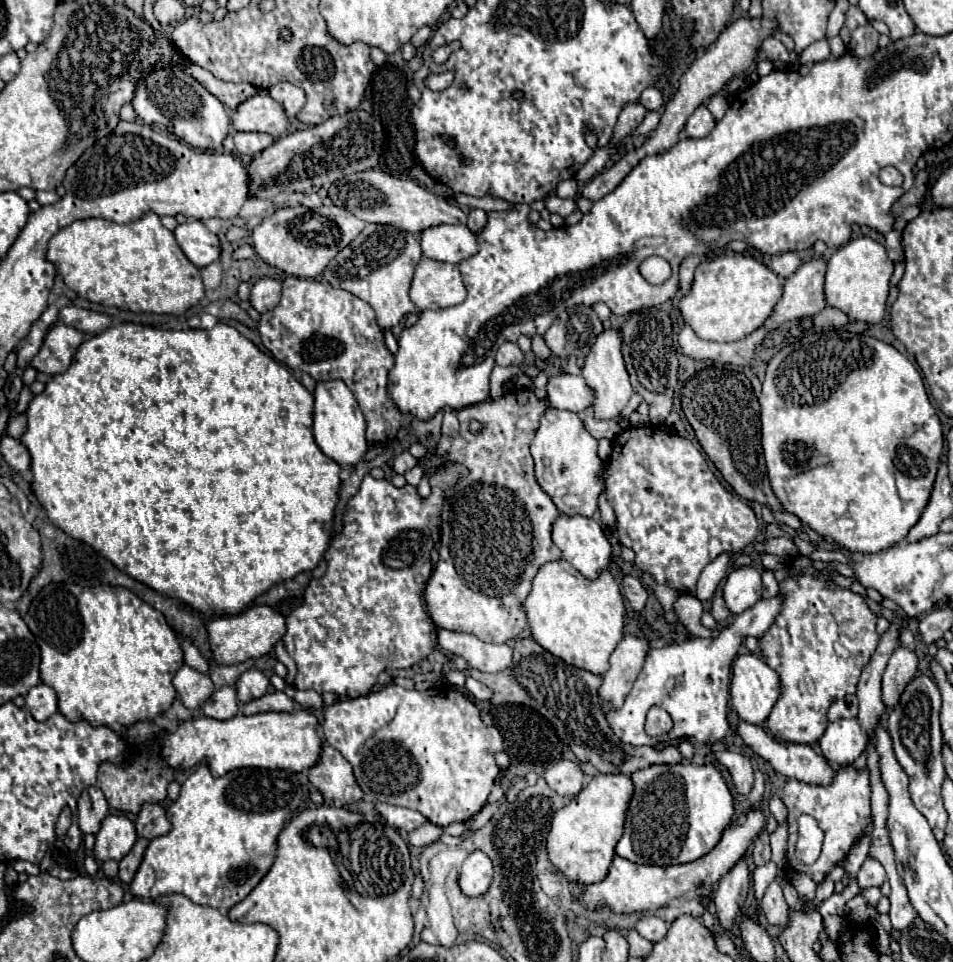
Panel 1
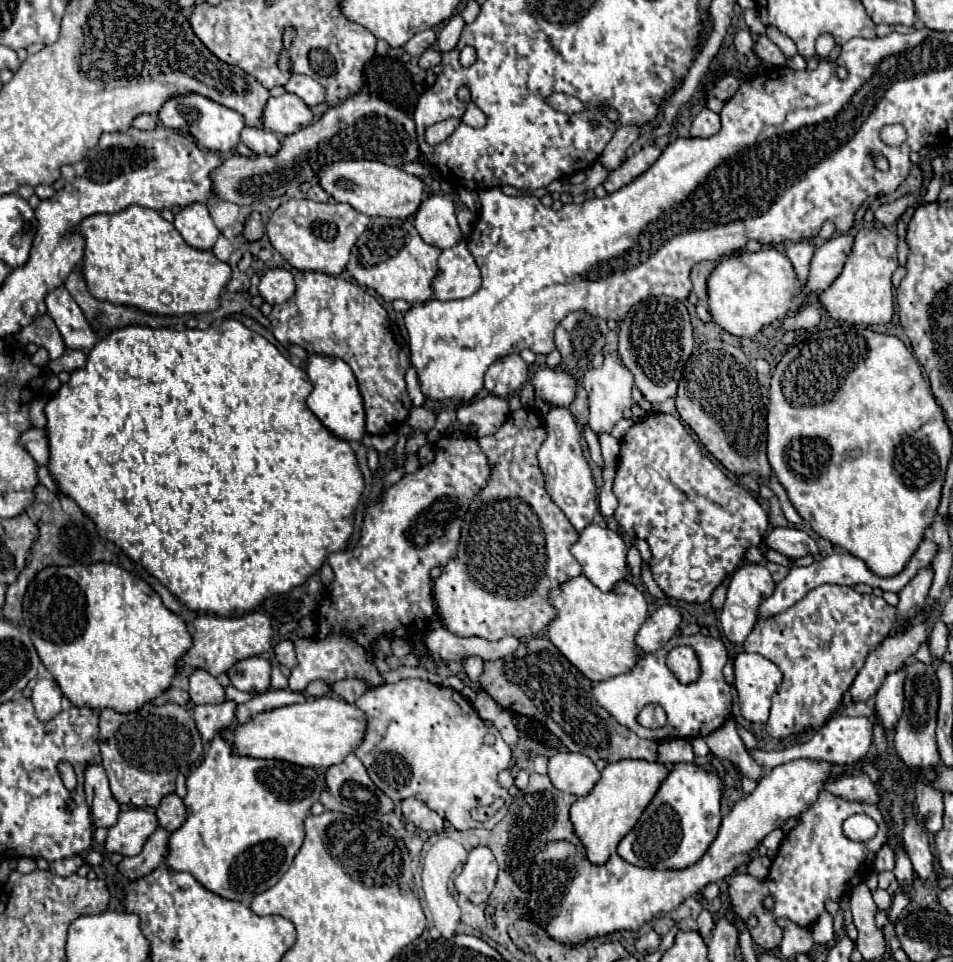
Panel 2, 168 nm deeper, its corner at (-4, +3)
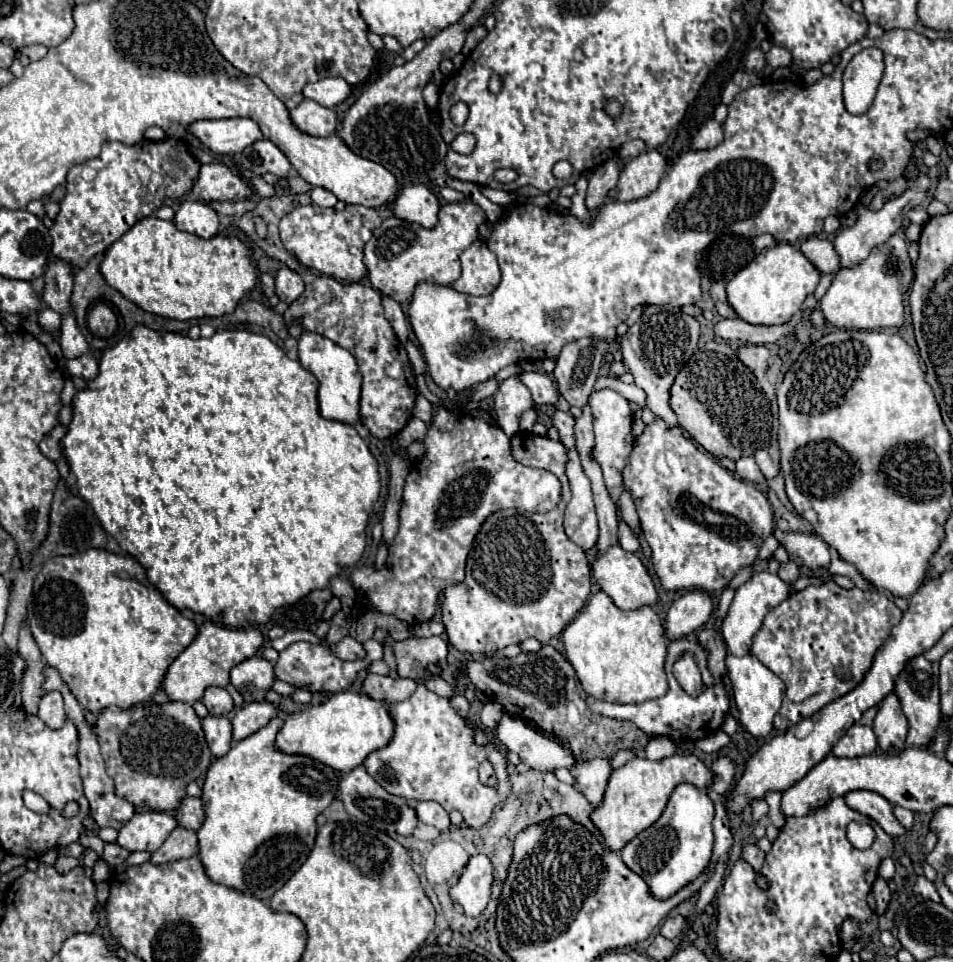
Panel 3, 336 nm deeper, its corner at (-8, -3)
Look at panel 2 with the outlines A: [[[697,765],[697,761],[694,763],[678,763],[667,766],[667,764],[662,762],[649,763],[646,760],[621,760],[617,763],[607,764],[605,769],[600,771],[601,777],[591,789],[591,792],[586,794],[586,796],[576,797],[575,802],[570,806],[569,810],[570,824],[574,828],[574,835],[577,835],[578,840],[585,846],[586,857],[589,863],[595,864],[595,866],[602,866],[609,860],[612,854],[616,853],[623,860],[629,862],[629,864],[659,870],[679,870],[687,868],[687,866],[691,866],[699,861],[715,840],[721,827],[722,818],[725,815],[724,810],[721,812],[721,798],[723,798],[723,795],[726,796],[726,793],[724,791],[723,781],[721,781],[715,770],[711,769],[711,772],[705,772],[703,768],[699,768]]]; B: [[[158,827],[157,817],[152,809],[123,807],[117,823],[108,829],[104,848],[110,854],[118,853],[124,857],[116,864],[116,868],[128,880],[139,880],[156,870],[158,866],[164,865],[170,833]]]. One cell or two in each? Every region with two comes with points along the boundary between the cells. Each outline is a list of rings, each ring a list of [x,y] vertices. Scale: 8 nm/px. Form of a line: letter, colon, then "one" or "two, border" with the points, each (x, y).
A: two, border (668, 766), (666, 776), (633, 827), (618, 842), (616, 852)
B: two, border (157, 827), (148, 836), (137, 853), (124, 857)

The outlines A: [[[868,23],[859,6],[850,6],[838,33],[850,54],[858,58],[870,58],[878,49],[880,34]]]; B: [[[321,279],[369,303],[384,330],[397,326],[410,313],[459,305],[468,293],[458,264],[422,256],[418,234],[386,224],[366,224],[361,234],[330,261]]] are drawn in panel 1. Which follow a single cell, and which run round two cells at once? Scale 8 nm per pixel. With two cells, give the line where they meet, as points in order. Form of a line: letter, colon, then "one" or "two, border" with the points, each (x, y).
A: two, border (867, 24), (858, 26), (849, 35), (847, 45)
B: two, border (421, 255), (414, 266), (408, 290), (409, 297), (417, 311)

